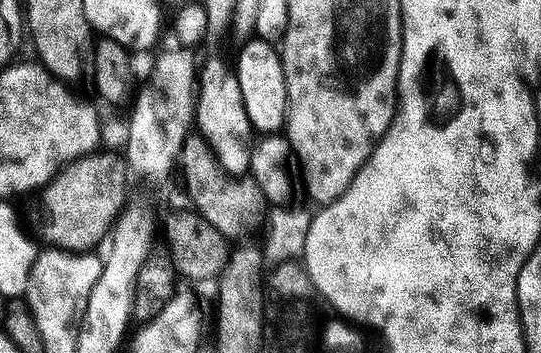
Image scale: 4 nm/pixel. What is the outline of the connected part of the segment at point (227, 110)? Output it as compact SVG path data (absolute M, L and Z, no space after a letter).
M218 55L208 56L203 63L201 60L196 91L196 125L200 127L202 137L213 148L224 170L231 175L245 176L250 169L250 154L256 139L244 107L244 97L240 93L237 70L231 64L229 67Z

